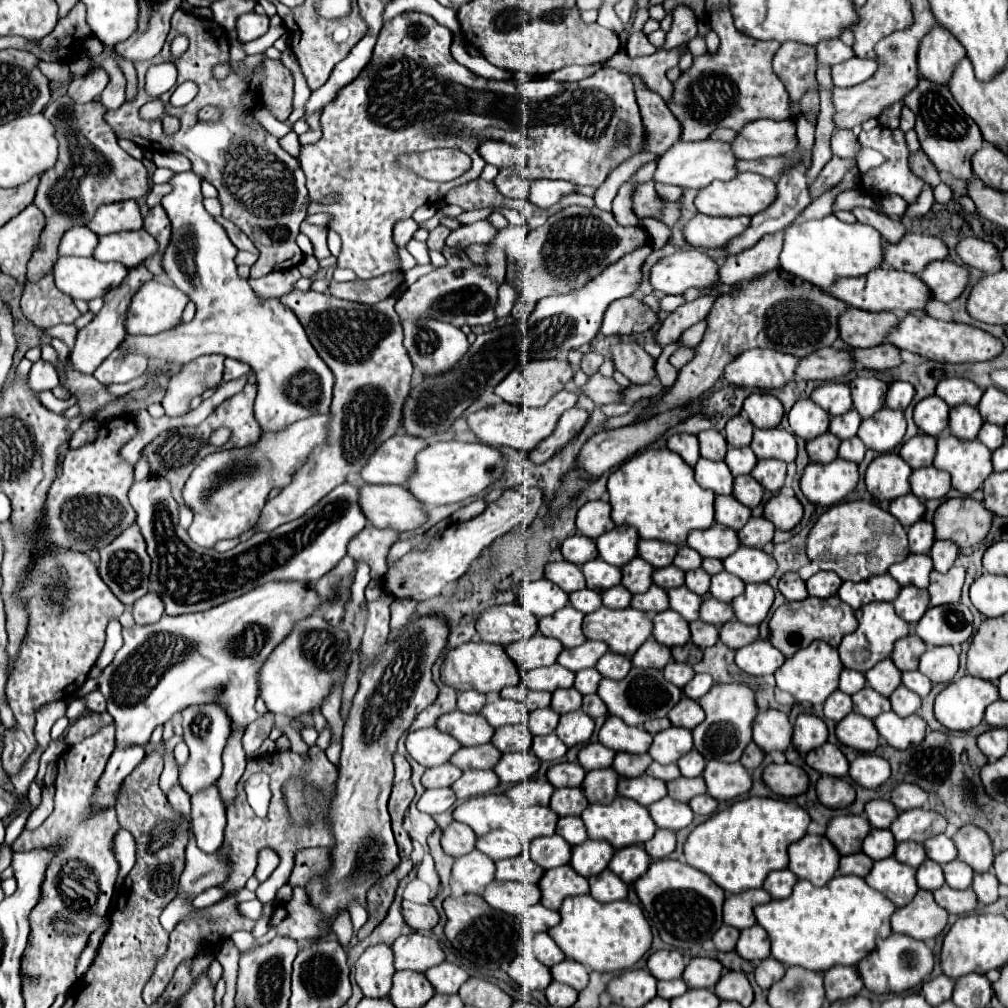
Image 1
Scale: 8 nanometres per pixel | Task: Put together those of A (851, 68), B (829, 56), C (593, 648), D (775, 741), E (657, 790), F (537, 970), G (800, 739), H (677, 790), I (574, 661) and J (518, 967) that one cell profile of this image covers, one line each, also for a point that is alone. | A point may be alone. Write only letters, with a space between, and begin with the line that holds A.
A
B
C I
D
E
F J
G
H

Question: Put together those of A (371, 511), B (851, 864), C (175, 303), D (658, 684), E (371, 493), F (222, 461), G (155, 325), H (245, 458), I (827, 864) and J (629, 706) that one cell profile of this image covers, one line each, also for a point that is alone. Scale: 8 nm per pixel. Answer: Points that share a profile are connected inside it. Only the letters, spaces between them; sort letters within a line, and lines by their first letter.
A E
B
C G
D J
F H
I

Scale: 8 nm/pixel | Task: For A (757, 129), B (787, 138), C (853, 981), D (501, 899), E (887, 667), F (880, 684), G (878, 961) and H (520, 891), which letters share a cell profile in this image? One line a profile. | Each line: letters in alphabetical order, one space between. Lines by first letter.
A B
C
D H
E F
G

